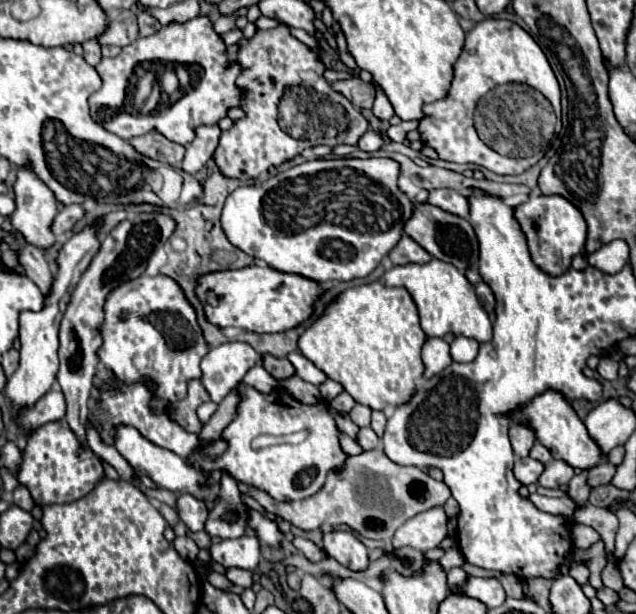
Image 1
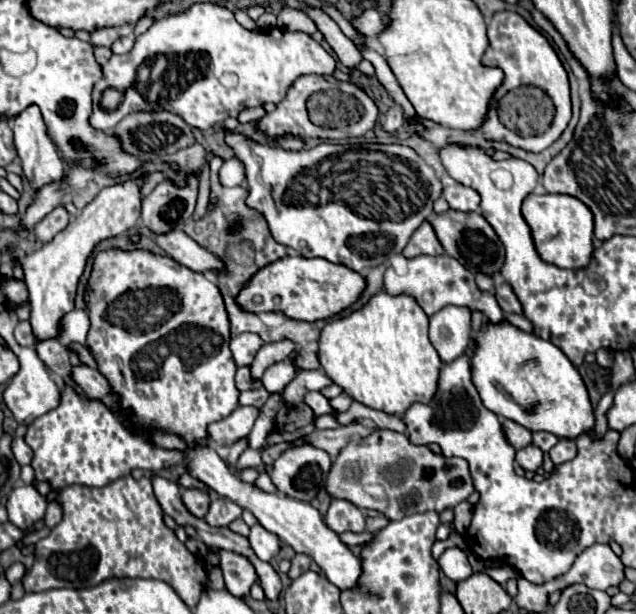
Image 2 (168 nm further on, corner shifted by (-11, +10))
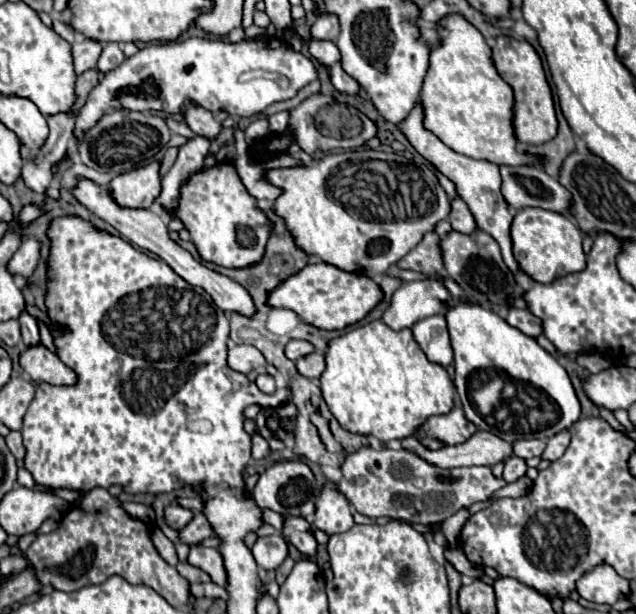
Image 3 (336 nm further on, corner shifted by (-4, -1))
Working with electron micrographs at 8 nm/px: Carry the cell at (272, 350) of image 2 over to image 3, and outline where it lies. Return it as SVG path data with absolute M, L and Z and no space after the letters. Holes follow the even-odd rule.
M302 339L292 341L292 343L288 343L288 347L286 347L286 355L288 355L292 361L296 361L298 357L304 357L304 355L308 355L308 353L312 353L312 351L314 351L314 345L308 343L308 341L302 341Z

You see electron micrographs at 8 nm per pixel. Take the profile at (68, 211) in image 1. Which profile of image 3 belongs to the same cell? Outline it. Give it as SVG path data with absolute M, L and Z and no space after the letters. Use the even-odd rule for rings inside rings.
M24 239L20 243L18 251L8 261L8 271L12 275L20 275L20 277L28 279L32 275L32 271L36 269L38 259L40 259L40 245L38 245L38 241Z

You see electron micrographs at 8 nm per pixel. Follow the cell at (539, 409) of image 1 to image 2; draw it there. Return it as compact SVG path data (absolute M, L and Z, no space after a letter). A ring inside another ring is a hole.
M509 322L487 324L477 336L471 370L483 404L497 416L505 416L531 432L545 430L557 438L575 440L595 428L593 408L577 368L555 344L541 340L535 334L525 334ZM513 390L515 400L499 400L513 394Z

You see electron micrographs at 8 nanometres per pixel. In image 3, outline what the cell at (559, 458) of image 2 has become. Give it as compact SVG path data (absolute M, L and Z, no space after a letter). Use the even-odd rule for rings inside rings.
M560 431L560 433L552 435L552 437L548 439L548 445L546 445L546 449L544 449L542 459L548 459L548 461L560 459L560 455L564 455L568 443L570 443L570 433L568 433L568 431Z

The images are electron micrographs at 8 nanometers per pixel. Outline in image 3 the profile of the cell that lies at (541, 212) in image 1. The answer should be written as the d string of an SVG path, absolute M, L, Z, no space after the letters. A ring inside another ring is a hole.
M526 207L514 215L512 227L512 253L518 267L538 283L552 283L568 273L582 271L586 267L586 255L582 251L582 233L572 219L556 211Z

